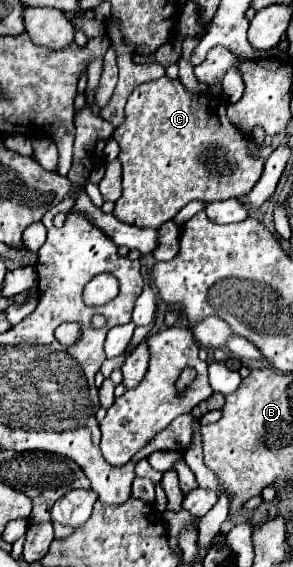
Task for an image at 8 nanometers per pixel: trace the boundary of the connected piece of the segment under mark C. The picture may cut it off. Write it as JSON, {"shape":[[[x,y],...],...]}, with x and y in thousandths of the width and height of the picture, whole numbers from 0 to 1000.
{"shape":[[[570,134],[495,145],[454,159],[427,187],[427,215],[392,226],[386,243],[413,257],[406,282],[420,289],[420,346],[392,356],[386,381],[468,402],[543,402],[584,388],[652,353],[775,353],[823,349],[877,325],[898,303],[898,282],[843,272],[850,240],[816,233],[768,201],[768,176],[747,169],[659,173],[611,141]]]}

